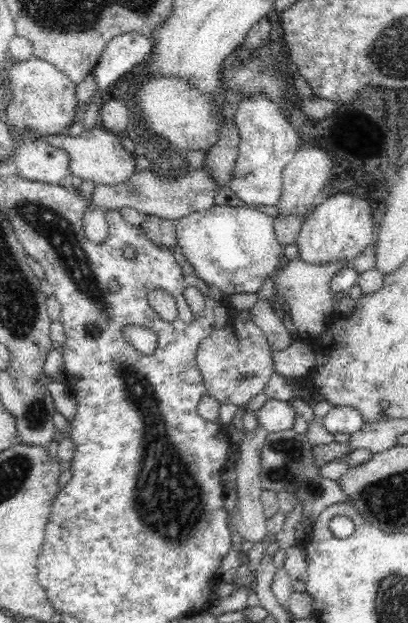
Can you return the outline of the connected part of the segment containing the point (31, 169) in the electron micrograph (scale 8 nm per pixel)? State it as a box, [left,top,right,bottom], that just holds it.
[16,142,68,185]

